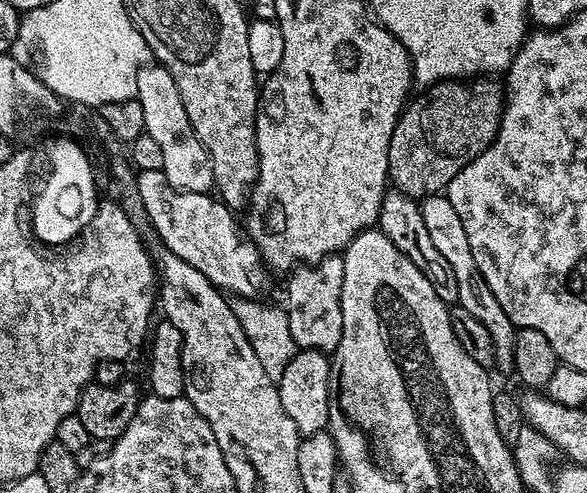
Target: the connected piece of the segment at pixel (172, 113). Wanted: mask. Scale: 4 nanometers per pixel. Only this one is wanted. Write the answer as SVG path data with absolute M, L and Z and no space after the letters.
M150 63L139 70L135 98L139 106L143 106L144 133L155 138L163 154L161 172L167 182L181 192L212 193L213 171L209 155L187 118L187 110L183 110L183 98L179 98L179 86L175 86L175 78L171 78L171 74L160 64Z

